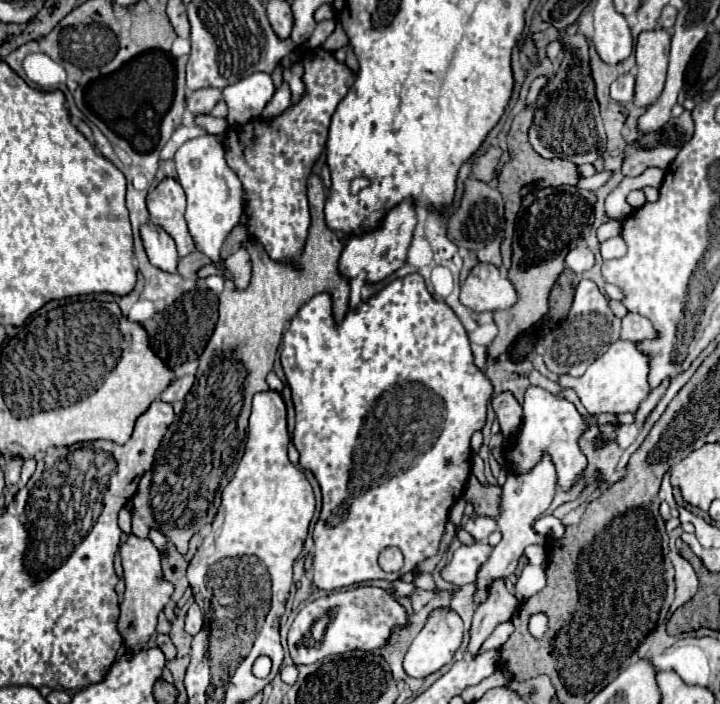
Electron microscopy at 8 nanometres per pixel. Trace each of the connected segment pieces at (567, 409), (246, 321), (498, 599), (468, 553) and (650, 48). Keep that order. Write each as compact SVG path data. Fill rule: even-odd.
M530 386L526 390L522 408L524 418L520 430L514 440L504 448L510 470L516 474L526 474L528 470L532 470L532 466L536 466L536 462L540 462L544 454L548 454L556 466L556 488L570 490L572 484L576 484L584 476L584 470L588 466L588 460L578 446L578 440L592 424L596 424L596 416L582 416L566 396L556 396L538 386Z
M310 174L308 182L308 200L310 200L310 228L308 238L304 244L304 250L296 262L276 262L268 258L264 246L256 242L254 238L248 242L248 252L252 258L252 278L246 290L236 290L233 281L227 280L224 292L220 294L220 316L214 328L214 334L206 346L204 360L200 366L200 374L196 376L196 384L186 396L186 406L180 414L180 418L168 428L160 448L156 450L156 460L152 470L144 474L144 478L138 484L138 492L134 494L134 514L132 514L132 534L138 538L146 538L150 528L158 528L164 532L166 538L176 544L180 554L186 554L188 540L194 536L194 532L210 524L216 516L216 510L220 506L220 494L226 488L226 484L232 480L232 474L240 462L240 456L244 454L244 442L246 442L246 428L252 408L252 398L258 392L268 390L266 374L274 366L274 356L278 350L278 344L282 340L284 326L290 322L290 318L298 312L298 308L308 302L312 296L320 292L328 292L334 302L334 318L340 322L348 312L348 294L350 294L350 280L344 278L338 272L338 258L342 254L342 240L328 230L324 222L324 202L326 192L324 184L318 174ZM154 498L160 498L160 520L156 520L156 502Z
M496 578L496 582L492 582L488 586L486 600L480 602L474 612L472 630L470 630L470 644L468 644L470 654L476 654L478 648L482 646L482 642L492 634L492 630L498 624L508 622L520 606L516 596L506 590L504 582L506 582L504 578Z
M476 542L474 546L460 546L452 554L452 560L440 570L442 580L454 584L454 586L464 586L464 584L474 584L480 566L488 560L492 546L486 542Z
M650 30L642 32L636 42L636 88L634 104L638 108L648 108L660 96L666 80L670 50L670 32L668 30Z

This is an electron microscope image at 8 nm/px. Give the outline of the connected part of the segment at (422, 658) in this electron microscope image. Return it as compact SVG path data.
M436 608L430 612L428 622L424 624L422 632L414 638L406 658L404 658L404 670L408 676L412 678L426 678L428 674L440 670L444 664L454 660L456 650L462 644L462 636L464 636L464 622L462 618L452 610L452 608Z

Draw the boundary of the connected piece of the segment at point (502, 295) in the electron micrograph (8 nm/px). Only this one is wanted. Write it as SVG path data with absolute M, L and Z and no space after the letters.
M476 264L460 288L460 302L474 312L506 310L516 302L516 290L492 264Z

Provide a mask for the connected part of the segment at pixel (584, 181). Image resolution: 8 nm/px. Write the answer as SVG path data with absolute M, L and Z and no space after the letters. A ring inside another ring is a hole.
M598 172L598 174L594 174L594 176L587 178L582 177L577 183L576 188L595 191L596 188L600 188L608 178L610 178L610 172Z

